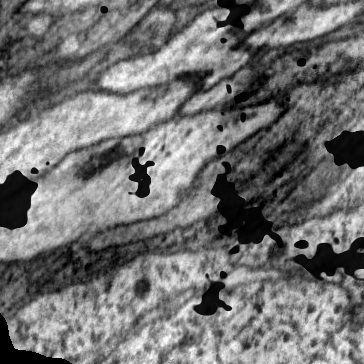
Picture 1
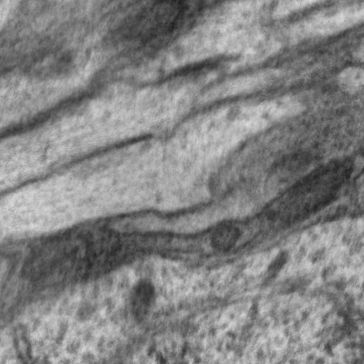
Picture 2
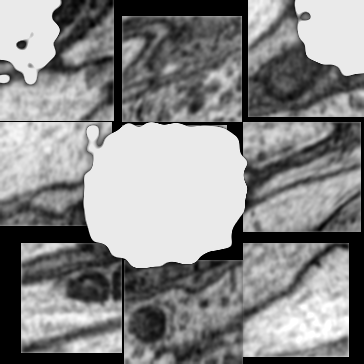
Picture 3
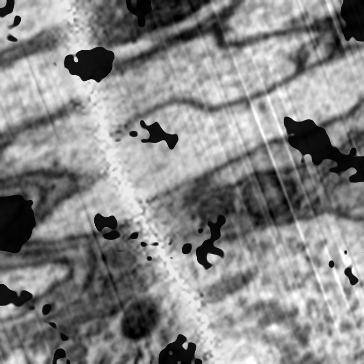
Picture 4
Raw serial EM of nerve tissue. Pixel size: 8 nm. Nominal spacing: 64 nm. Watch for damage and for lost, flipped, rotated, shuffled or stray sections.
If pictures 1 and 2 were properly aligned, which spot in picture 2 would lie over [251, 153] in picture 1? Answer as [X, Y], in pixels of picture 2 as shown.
[248, 158]

